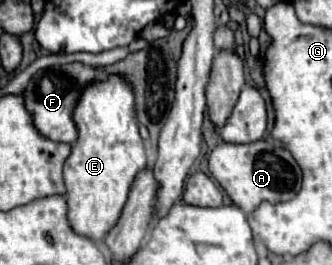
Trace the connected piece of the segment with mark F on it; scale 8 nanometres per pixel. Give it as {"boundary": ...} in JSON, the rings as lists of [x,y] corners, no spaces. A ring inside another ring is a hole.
{"boundary":[[[75,62],[75,64],[63,64],[63,66],[53,66],[53,68],[45,68],[41,72],[37,72],[25,92],[23,92],[23,98],[25,98],[25,108],[27,112],[31,114],[31,120],[33,120],[33,126],[37,128],[37,132],[53,142],[67,142],[67,144],[73,144],[75,138],[77,138],[77,130],[75,130],[75,124],[73,124],[73,108],[75,108],[75,102],[81,94],[81,90],[91,82],[95,80],[95,70],[93,68],[85,68],[83,64]]]}

